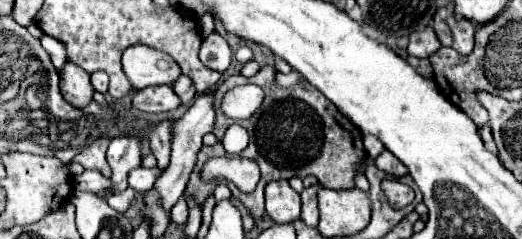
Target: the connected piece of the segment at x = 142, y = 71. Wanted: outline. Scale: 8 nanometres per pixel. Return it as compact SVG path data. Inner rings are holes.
M144 44L126 48L122 54L122 66L134 90L156 84L172 84L182 74L180 66L168 54Z

